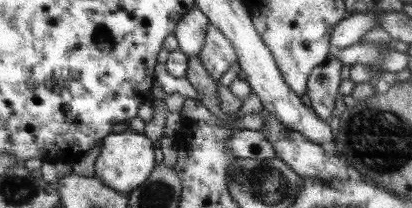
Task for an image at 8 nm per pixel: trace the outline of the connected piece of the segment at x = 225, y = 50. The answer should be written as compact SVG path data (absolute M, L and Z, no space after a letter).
M208 26L205 34L205 42L199 53L199 61L215 80L228 70L233 64L237 64L237 55L229 39L220 31Z

